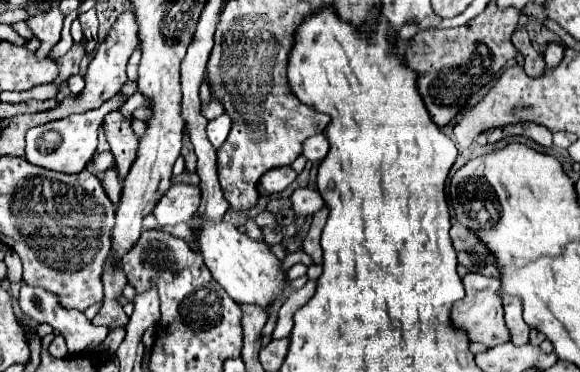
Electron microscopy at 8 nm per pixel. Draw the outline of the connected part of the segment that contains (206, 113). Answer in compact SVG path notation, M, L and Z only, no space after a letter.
M211 95L211 101L209 101L207 105L201 105L201 107L203 107L203 117L205 117L207 121L211 121L211 119L219 117L221 113L225 113L223 105L217 101L217 97L215 97L215 95Z

